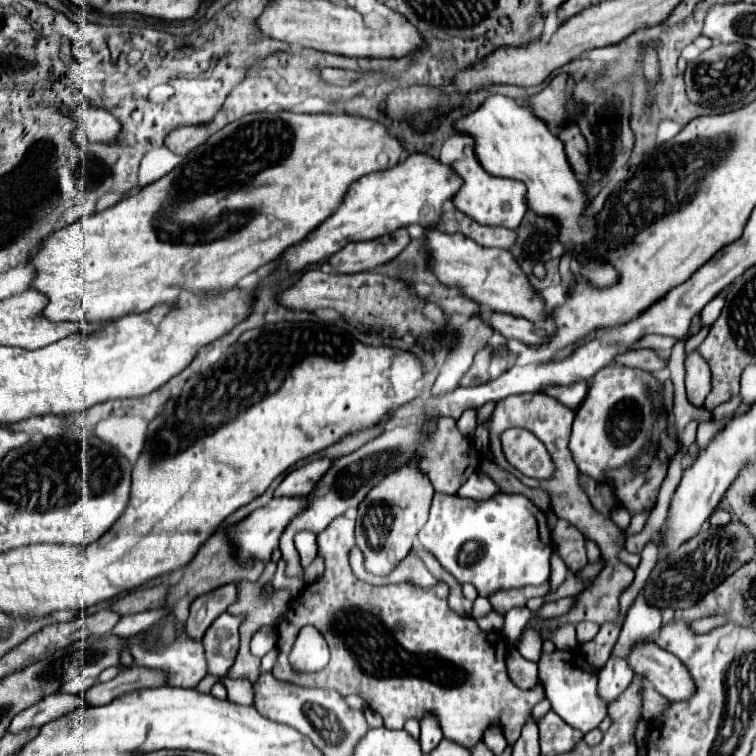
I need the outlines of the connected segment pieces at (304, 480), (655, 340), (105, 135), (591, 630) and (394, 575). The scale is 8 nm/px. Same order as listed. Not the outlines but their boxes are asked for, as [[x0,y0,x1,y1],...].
[[274,457,334,497],[633,335,676,356],[70,107,120,143],[576,621,598,643],[378,551,438,589]]

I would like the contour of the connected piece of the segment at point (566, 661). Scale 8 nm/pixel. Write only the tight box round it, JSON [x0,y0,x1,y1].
[538,651,606,733]

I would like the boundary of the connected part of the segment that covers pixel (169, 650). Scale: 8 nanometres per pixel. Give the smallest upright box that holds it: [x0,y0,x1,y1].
[130,625,206,688]

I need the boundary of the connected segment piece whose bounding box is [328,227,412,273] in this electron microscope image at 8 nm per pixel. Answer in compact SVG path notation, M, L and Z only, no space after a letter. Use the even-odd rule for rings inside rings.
M396 229L392 235L382 235L372 241L358 241L348 243L336 255L328 259L328 263L340 273L362 273L372 271L378 265L384 265L398 257L406 245L410 243L408 229Z

